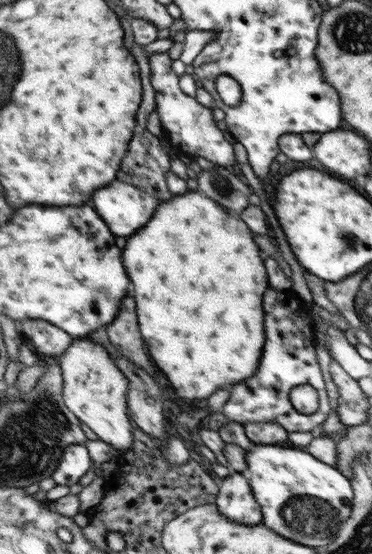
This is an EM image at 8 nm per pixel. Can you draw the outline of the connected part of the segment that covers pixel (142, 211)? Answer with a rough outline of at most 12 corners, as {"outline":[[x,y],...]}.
{"outline":[[146,129],[118,179],[94,195],[110,231],[128,237],[166,189],[168,157]]}

